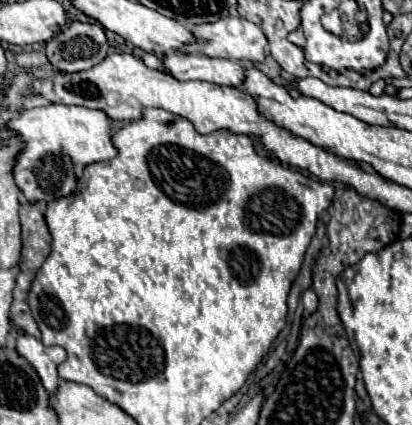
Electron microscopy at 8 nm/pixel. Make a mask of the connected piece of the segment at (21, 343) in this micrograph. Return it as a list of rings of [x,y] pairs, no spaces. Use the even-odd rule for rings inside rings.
[[[22,333],[16,339],[16,351],[22,353],[22,357],[26,357],[30,361],[30,365],[38,373],[44,389],[48,393],[54,393],[60,383],[56,367],[58,367],[58,363],[62,363],[66,359],[66,351],[58,345],[46,347],[46,345],[42,345],[40,339],[36,339],[28,333]]]

